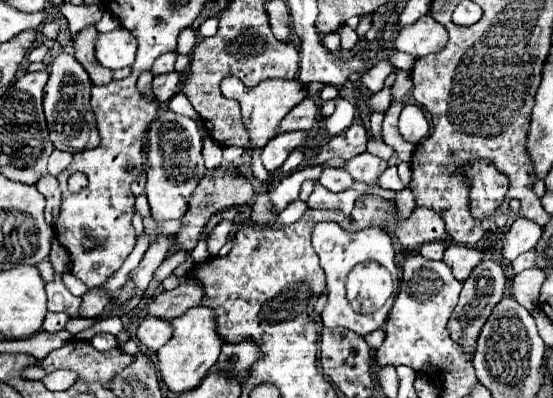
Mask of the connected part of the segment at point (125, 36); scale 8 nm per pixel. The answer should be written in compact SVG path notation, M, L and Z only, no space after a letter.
M114 29L108 33L100 33L94 45L94 53L98 63L112 71L130 67L136 55L136 39L128 29Z

